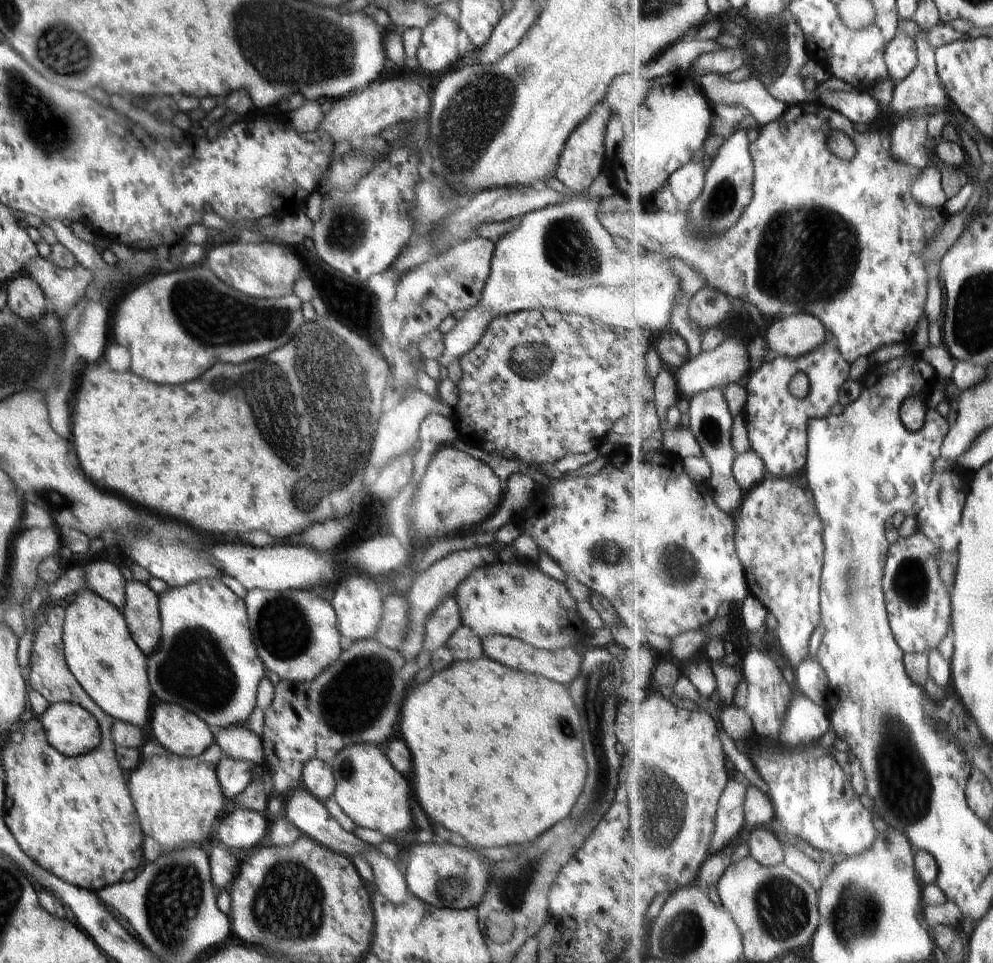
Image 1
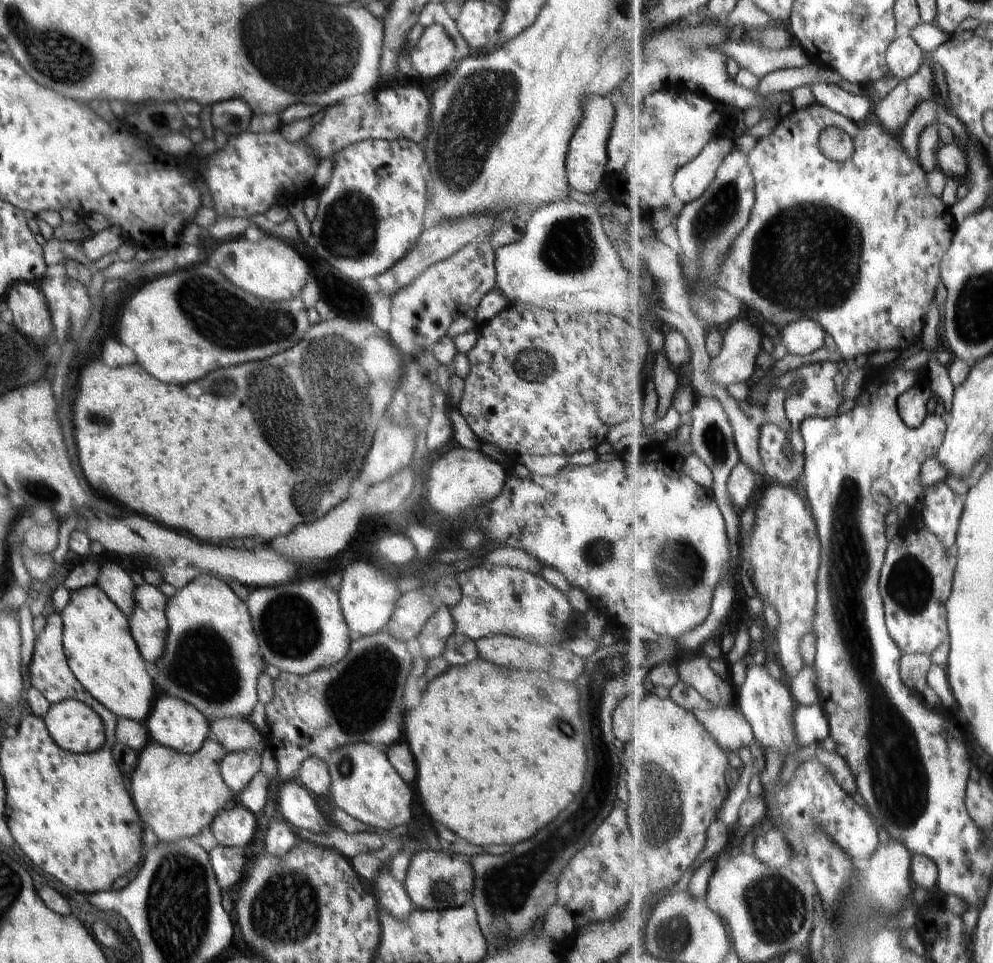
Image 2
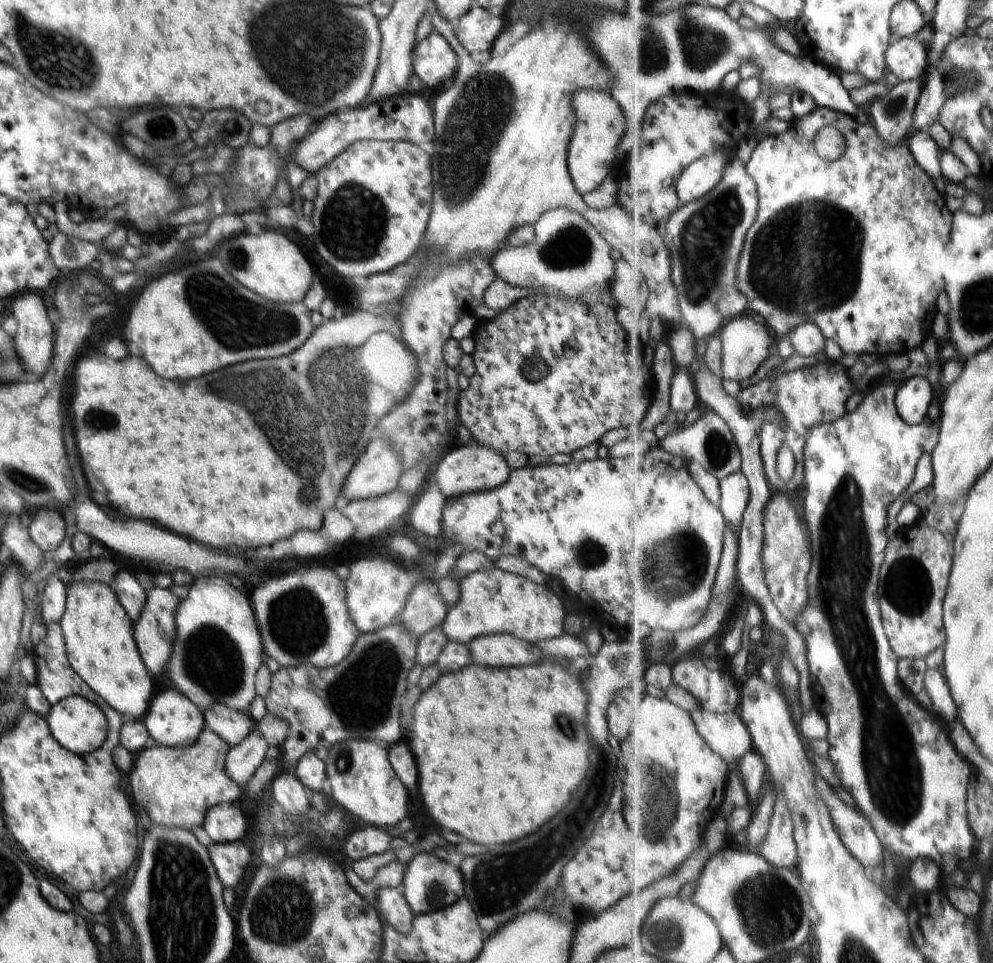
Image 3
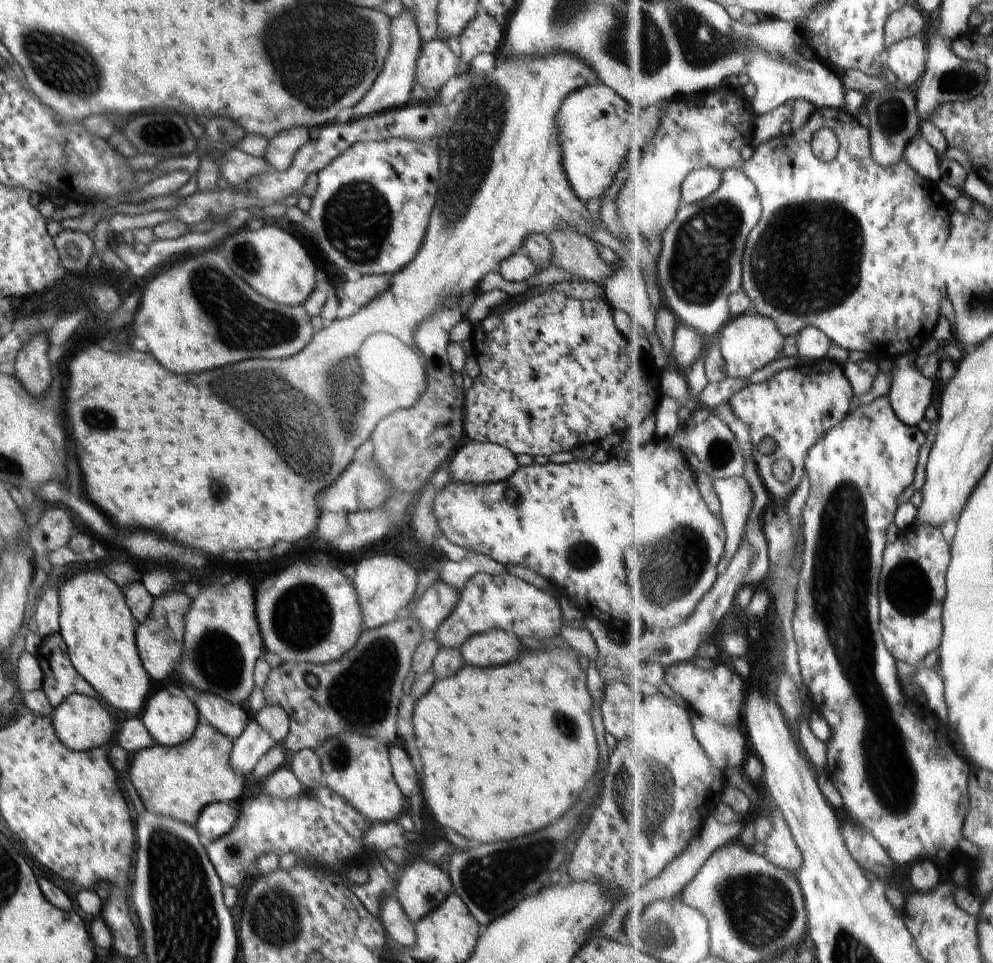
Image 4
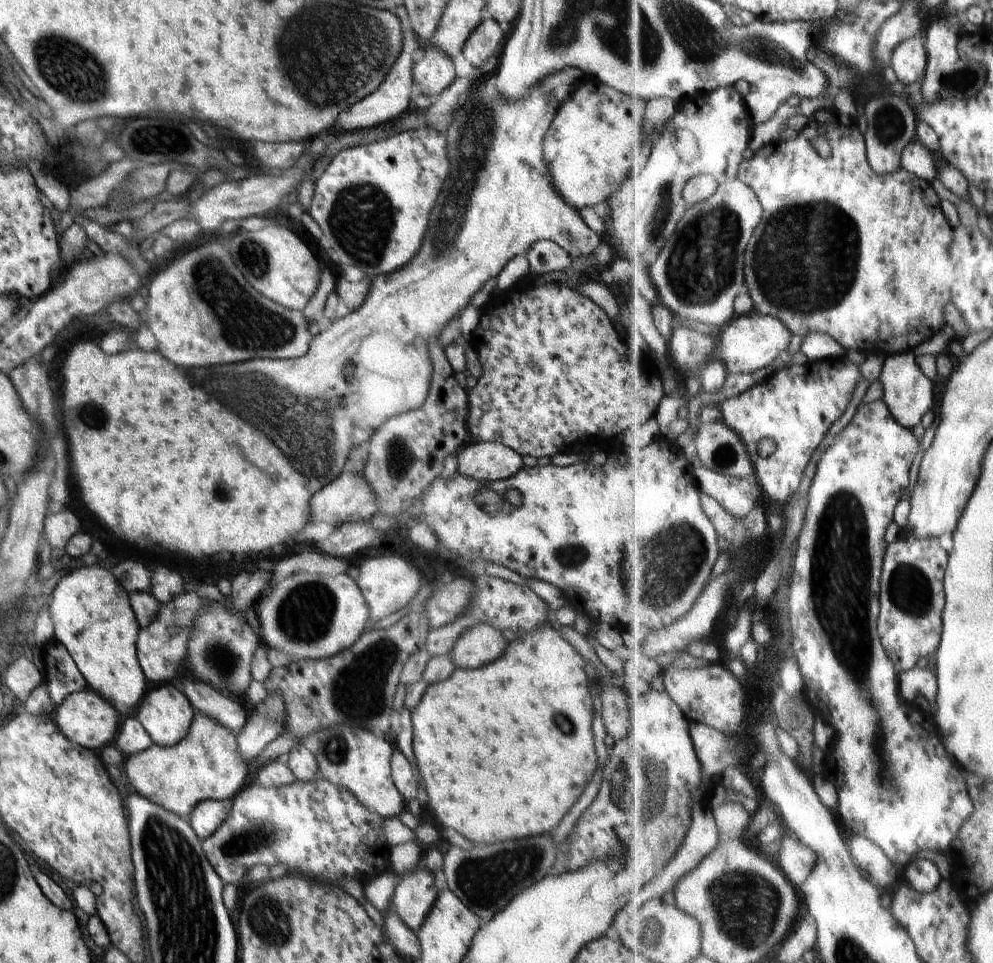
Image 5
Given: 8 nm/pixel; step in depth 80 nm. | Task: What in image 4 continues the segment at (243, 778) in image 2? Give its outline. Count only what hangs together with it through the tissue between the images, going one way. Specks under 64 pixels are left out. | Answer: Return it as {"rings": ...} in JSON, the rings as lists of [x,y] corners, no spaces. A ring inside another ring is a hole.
{"rings":[[[250,721],[242,734],[235,738],[229,756],[230,764],[245,778],[261,756],[275,745],[275,738],[256,721]]]}

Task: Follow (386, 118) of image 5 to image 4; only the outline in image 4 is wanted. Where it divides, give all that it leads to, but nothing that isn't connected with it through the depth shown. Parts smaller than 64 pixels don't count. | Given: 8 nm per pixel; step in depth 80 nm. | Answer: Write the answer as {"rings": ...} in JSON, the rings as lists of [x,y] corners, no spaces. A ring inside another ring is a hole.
{"rings":[[[404,9],[398,17],[393,18],[390,34],[391,47],[383,69],[370,87],[370,92],[367,92],[366,96],[352,108],[352,119],[402,108],[412,102],[410,92],[412,92],[412,84],[416,80],[416,61],[424,43],[419,35],[413,14]]]}

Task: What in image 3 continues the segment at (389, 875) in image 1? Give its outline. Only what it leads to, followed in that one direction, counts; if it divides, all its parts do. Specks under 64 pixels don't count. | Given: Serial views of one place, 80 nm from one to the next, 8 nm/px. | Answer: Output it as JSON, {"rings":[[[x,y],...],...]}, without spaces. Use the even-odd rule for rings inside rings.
{"rings":[[[396,889],[378,891],[376,909],[382,922],[388,923],[396,932],[407,935],[413,927],[413,912],[405,896]]]}

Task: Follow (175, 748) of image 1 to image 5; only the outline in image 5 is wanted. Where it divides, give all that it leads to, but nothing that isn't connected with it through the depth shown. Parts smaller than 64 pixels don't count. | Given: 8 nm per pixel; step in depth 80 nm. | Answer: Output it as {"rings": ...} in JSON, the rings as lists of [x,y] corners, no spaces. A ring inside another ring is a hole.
{"rings":[[[173,682],[151,685],[140,701],[138,716],[135,718],[147,730],[154,743],[163,747],[171,747],[178,744],[186,737],[190,723],[192,722],[194,708],[192,703],[184,696],[180,687]]]}

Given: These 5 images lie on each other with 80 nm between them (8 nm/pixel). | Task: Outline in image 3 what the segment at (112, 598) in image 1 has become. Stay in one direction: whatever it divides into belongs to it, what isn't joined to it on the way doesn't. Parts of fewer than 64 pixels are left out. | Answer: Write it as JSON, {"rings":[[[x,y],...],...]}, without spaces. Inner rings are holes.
{"rings":[[[117,570],[110,588],[116,593],[121,607],[129,614],[130,620],[135,623],[140,618],[146,604],[146,593],[142,585],[134,578],[133,572]]]}

